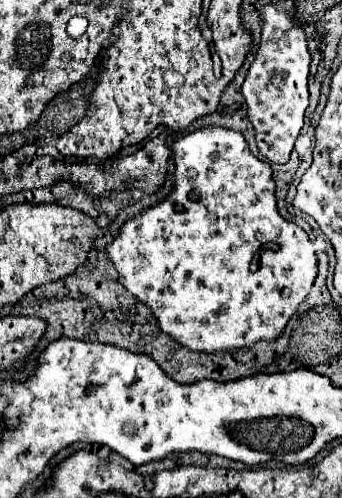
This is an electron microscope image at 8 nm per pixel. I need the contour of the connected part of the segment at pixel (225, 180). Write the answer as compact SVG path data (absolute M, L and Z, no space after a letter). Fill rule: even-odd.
M205 126L201 130L189 132L181 138L177 138L173 142L171 148L171 158L175 162L175 174L173 174L173 192L161 200L155 206L149 206L147 210L143 210L141 214L133 216L131 220L127 220L121 228L117 238L107 246L107 256L111 260L111 264L115 266L121 284L137 298L141 300L145 306L151 308L161 332L173 336L173 340L177 340L181 346L191 348L193 352L205 352L205 354L215 354L219 350L241 350L241 348L249 348L261 340L273 342L275 338L281 336L285 324L289 322L289 318L297 312L297 308L305 302L309 288L313 286L313 280L317 276L317 258L315 258L315 248L311 244L311 240L307 233L279 216L277 212L277 202L275 202L275 182L271 178L271 166L259 158L255 158L243 138L243 134L239 130L231 130L231 128L223 128L223 126ZM263 244L279 244L277 250L267 250L267 254L261 256L261 264L255 272L249 270L251 258L253 254L263 246Z

